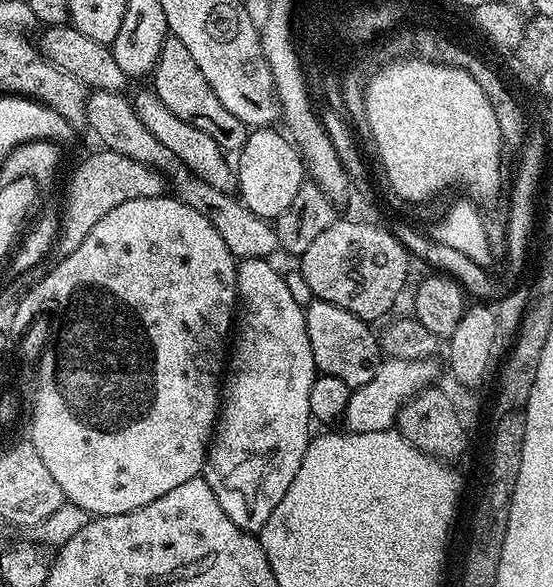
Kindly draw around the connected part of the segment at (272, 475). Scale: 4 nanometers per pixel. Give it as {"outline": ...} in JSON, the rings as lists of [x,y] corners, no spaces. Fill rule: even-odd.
{"outline":[[[265,259],[238,260],[236,264],[236,300],[242,309],[236,312],[236,335],[204,469],[220,510],[240,530],[255,534],[261,533],[264,522],[292,486],[310,445],[308,398],[316,379],[303,305],[292,298],[285,275],[270,263]]]}

